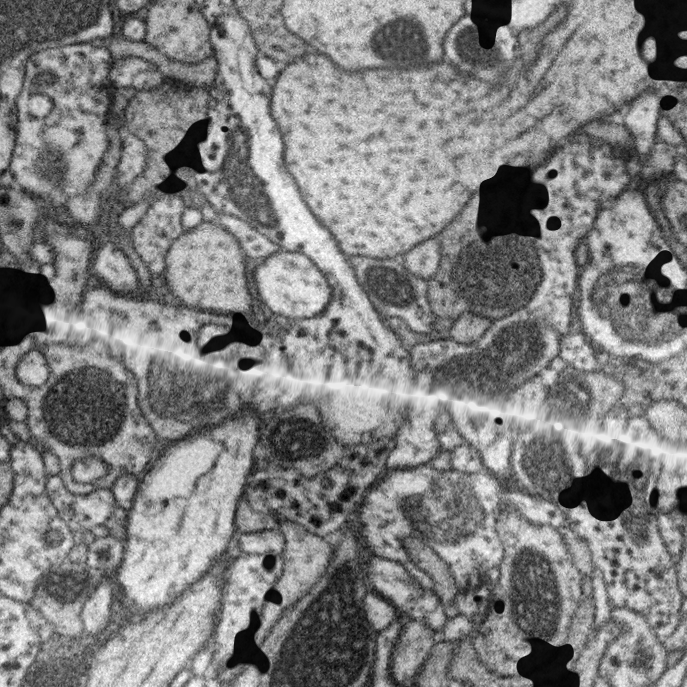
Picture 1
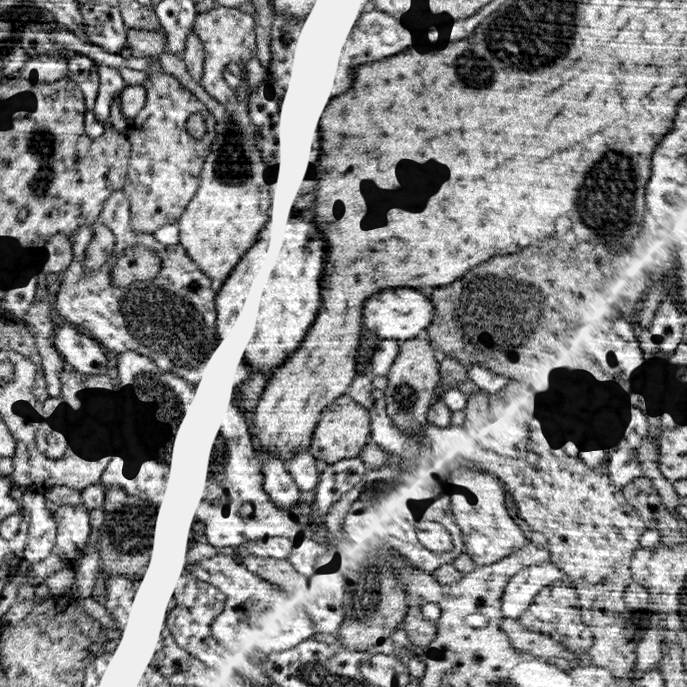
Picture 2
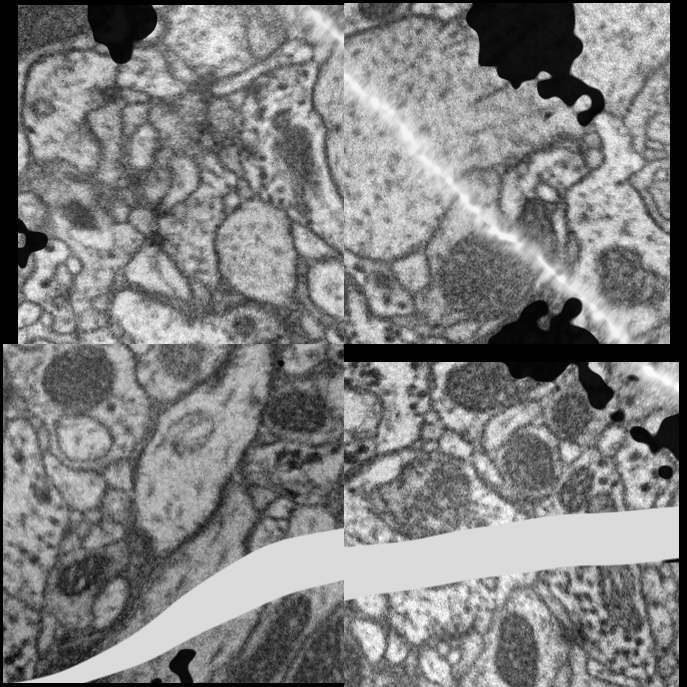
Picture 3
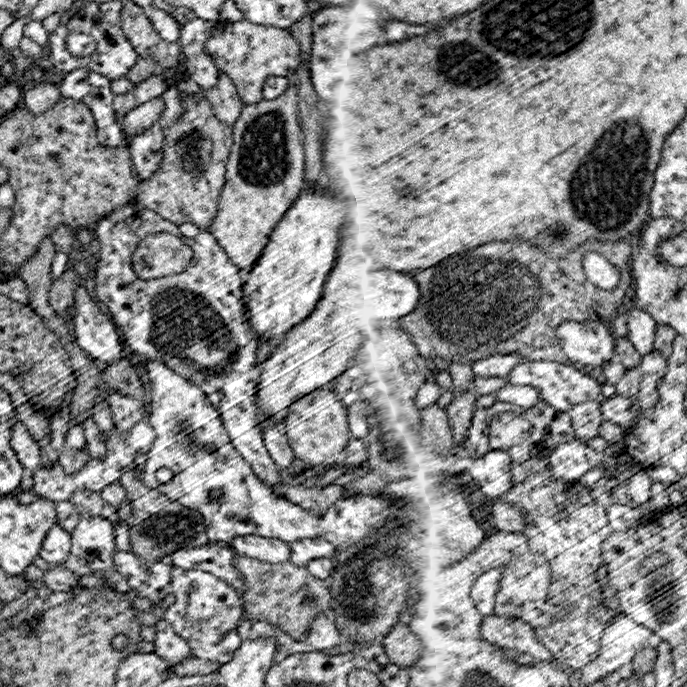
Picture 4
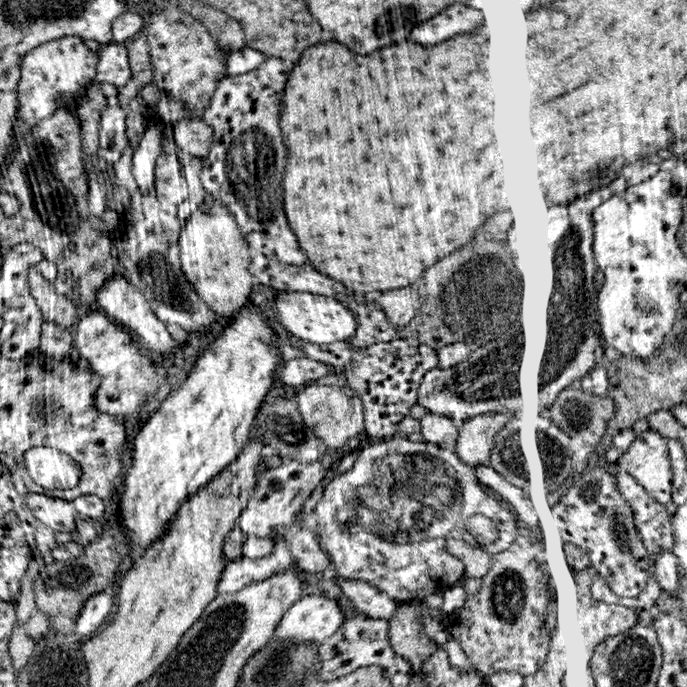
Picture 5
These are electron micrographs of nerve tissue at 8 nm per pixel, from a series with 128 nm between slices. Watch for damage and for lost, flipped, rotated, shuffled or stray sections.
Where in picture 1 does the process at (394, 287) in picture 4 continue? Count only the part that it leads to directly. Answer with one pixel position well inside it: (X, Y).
(288, 282)

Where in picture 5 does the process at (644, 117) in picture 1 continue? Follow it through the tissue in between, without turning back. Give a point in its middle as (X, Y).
(634, 238)

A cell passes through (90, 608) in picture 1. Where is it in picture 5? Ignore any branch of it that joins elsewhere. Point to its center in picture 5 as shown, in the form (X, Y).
(99, 607)

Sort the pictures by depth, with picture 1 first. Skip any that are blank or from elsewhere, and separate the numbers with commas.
1, 3, 5, 2, 4

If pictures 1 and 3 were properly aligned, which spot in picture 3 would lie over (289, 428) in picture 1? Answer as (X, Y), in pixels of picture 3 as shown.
(286, 405)

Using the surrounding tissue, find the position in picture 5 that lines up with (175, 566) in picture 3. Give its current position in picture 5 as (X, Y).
(141, 595)

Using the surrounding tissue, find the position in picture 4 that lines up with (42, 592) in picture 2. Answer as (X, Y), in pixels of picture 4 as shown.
(65, 593)

